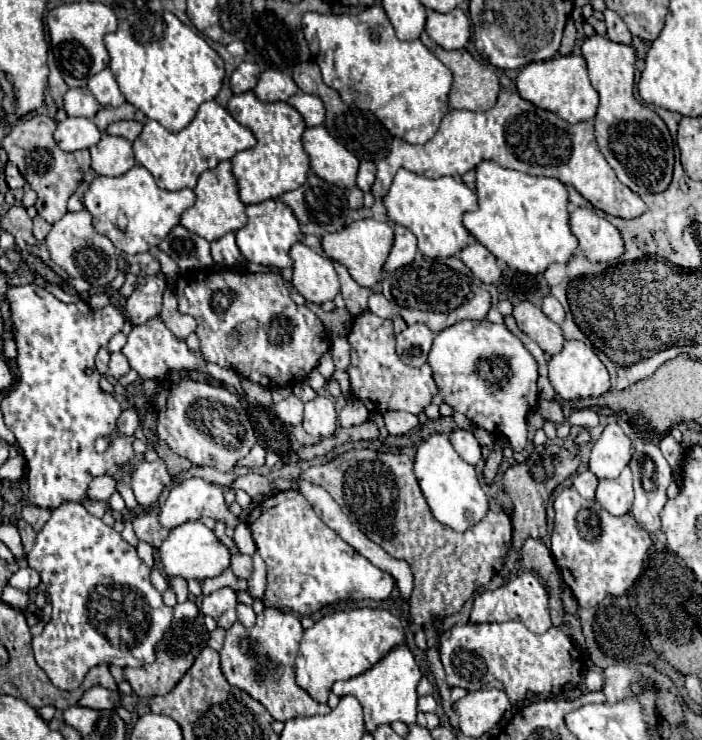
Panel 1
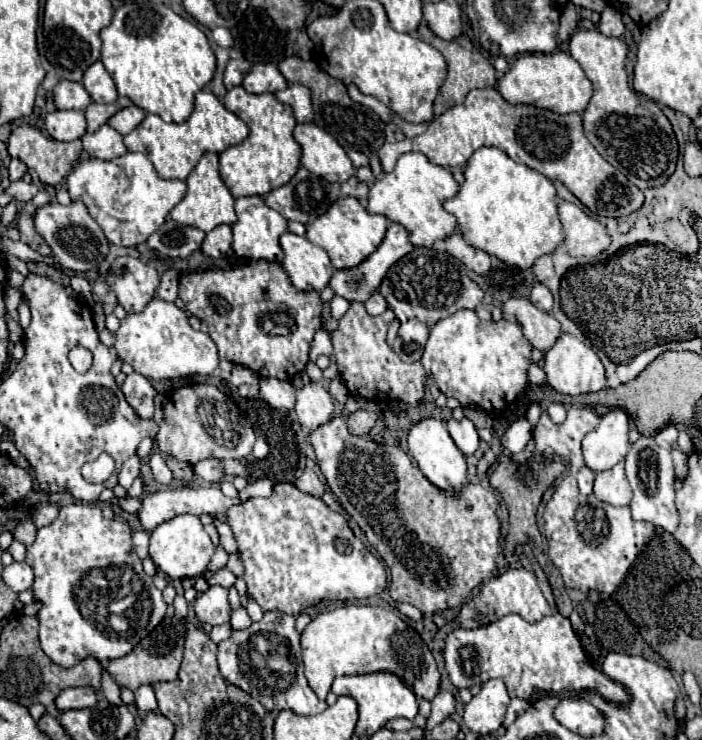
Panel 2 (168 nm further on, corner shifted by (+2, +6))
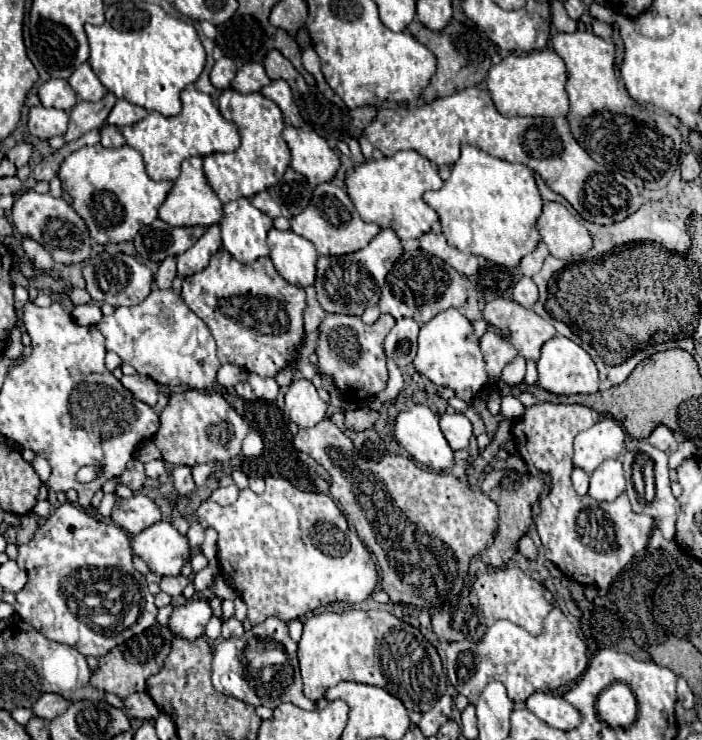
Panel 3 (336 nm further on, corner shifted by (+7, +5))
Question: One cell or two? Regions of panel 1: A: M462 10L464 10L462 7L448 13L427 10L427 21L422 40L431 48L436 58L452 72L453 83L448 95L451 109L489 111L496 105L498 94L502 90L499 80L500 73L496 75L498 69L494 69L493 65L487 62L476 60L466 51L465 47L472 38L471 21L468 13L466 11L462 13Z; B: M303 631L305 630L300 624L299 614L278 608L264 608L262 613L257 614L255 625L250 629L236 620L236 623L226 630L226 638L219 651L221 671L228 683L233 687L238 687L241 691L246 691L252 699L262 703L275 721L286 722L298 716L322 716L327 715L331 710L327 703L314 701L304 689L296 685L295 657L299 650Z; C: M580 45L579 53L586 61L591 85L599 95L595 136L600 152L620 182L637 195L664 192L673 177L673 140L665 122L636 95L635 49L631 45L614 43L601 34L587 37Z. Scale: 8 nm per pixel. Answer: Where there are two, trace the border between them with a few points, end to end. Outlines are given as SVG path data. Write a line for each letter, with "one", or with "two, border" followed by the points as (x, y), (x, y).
A: two, border (425, 31), (426, 36), (433, 43), (437, 43), (443, 48), (450, 50), (465, 48)
B: one
C: one

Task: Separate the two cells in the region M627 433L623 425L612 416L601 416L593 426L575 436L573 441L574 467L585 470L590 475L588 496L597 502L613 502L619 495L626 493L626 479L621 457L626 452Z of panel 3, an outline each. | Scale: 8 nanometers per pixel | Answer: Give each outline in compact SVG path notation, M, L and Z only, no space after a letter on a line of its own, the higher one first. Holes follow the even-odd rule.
M608 415L601 416L593 426L575 436L574 467L591 475L604 460L621 459L627 451L627 440L627 433L618 420Z
M621 459L604 460L590 475L588 496L597 502L613 502L626 493L626 479Z

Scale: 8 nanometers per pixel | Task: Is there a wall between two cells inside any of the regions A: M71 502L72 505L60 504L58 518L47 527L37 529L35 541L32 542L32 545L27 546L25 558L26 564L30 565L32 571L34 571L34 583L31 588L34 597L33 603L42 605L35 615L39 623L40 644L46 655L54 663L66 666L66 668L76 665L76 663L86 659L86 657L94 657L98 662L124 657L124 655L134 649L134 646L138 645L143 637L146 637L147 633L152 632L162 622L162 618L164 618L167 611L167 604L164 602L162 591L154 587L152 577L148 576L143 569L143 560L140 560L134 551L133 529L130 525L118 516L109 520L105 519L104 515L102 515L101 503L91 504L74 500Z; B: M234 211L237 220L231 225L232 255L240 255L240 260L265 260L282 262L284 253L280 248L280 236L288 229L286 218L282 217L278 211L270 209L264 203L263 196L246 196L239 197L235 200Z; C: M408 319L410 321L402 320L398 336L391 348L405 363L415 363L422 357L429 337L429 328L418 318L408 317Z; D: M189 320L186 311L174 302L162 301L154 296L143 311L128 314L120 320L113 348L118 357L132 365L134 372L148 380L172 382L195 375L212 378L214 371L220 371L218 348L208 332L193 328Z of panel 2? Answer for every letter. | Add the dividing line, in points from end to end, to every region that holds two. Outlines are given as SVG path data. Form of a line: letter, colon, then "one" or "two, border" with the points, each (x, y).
A: one
B: one
C: one
D: one

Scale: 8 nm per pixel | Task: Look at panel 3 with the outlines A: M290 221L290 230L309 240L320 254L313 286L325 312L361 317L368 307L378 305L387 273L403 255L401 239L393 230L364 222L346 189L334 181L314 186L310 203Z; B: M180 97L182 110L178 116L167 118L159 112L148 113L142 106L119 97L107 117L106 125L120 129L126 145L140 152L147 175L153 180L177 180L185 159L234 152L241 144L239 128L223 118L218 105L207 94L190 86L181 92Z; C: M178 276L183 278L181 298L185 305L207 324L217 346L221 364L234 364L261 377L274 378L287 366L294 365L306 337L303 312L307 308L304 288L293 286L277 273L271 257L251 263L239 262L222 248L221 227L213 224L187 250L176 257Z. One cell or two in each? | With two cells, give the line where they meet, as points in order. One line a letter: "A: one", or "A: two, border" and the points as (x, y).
A: two, border (382, 229), (356, 251), (338, 256), (320, 256)
B: two, border (148, 113), (138, 121), (119, 128)
C: two, border (221, 246), (199, 271), (190, 273), (183, 279)

